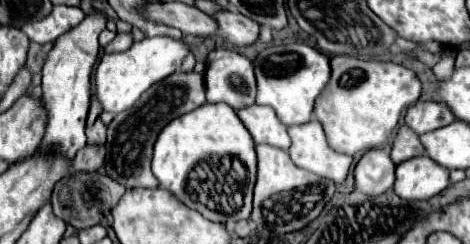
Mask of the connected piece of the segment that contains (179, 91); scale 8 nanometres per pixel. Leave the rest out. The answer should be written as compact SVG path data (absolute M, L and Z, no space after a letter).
M176 71L170 77L162 79L160 83L154 83L140 101L128 109L122 111L112 119L108 125L108 141L106 141L106 175L112 177L116 183L124 185L126 189L136 187L158 187L158 179L150 171L152 161L152 147L158 137L158 133L176 117L194 111L196 107L204 105L204 75L198 75L194 71L184 73Z

